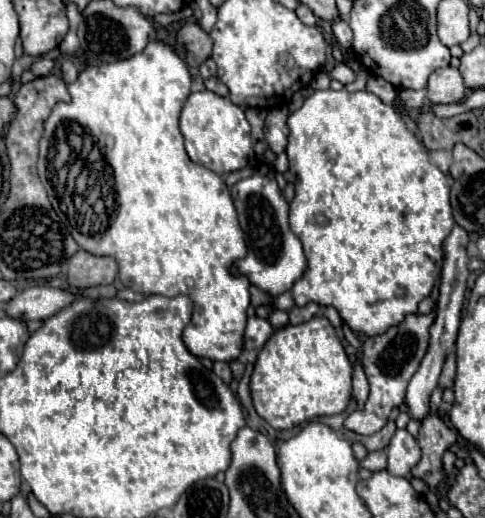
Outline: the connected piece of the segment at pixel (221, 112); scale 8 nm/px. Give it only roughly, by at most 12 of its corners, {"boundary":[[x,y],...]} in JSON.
{"boundary":[[210,90],[180,114],[188,156],[216,174],[248,164],[242,108]]}

